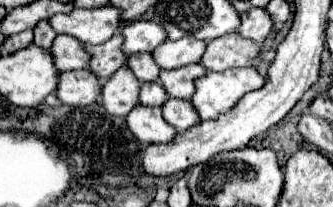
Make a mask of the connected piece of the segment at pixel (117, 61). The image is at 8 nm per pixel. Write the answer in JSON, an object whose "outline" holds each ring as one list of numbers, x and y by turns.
{"outline":[[114,34,104,44,84,46,84,50,90,54,88,68,92,70,92,74,98,76,100,82,108,80,108,76,112,76,118,68,122,68,126,64,126,54,122,54,122,50,120,50,122,42,124,42,122,36]]}

